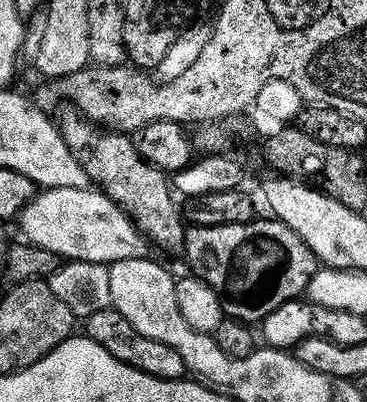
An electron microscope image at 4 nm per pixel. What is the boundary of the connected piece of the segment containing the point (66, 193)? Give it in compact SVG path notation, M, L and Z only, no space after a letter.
M52 187L41 190L20 212L19 223L27 242L48 252L54 252L57 257L68 261L76 259L111 265L118 260L149 258L152 253L151 243L130 222L128 215L108 195L90 187L82 189Z

